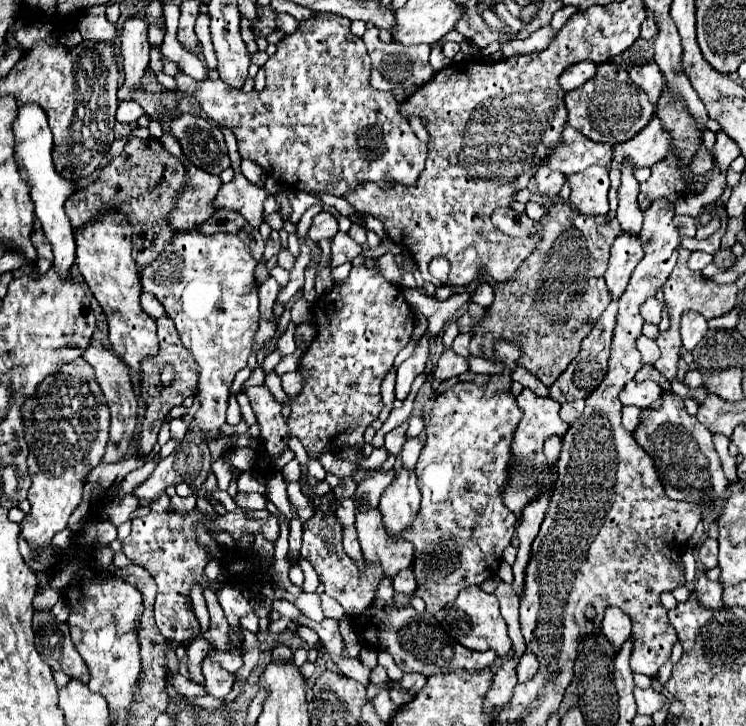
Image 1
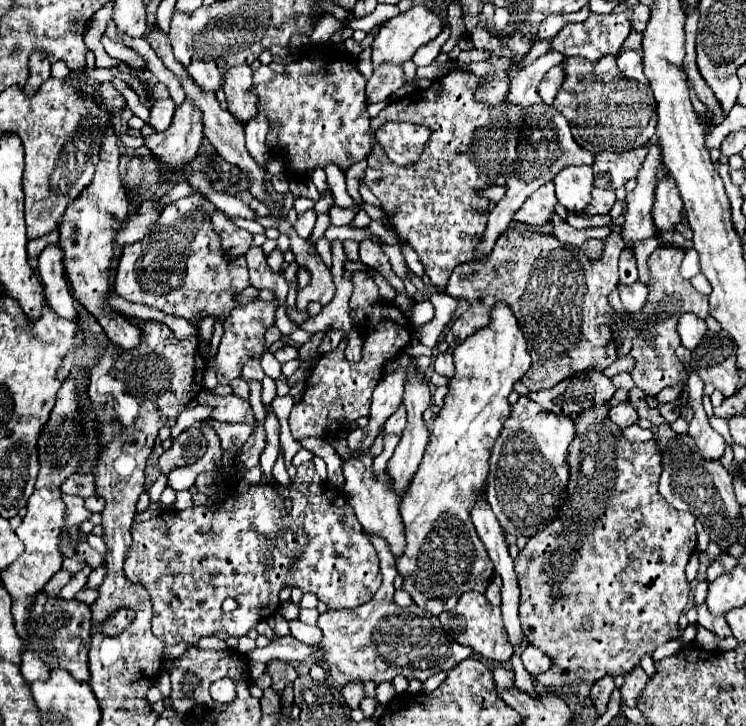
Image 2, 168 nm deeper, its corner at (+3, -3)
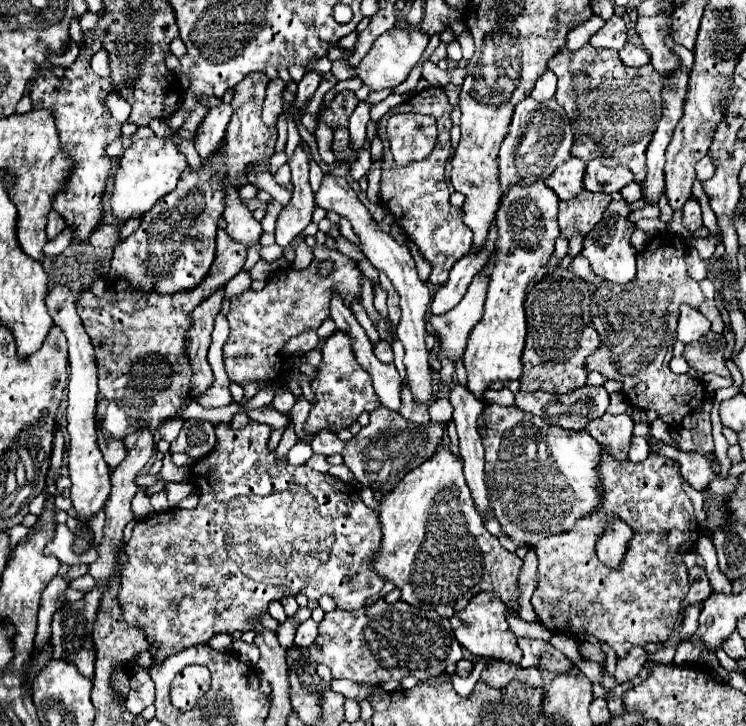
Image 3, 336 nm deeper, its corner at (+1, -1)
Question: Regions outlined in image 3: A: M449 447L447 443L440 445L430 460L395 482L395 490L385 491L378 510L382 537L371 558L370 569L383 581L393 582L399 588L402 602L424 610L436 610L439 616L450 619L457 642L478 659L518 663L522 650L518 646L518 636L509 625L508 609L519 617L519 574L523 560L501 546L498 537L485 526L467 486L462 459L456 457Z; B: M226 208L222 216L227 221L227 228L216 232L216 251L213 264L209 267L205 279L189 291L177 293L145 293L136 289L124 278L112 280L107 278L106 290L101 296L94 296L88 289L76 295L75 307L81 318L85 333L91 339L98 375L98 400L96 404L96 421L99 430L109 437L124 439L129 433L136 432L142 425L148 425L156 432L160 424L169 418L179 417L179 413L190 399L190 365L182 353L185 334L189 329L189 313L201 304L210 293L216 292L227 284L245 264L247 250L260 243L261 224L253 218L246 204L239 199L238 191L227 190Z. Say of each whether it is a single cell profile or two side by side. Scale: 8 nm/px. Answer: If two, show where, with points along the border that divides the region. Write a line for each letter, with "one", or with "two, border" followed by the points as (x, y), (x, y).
A: two, border (508, 608), (494, 590), (485, 590), (477, 593), (464, 608), (456, 612), (450, 619)
B: two, border (224, 230), (235, 242), (246, 250)

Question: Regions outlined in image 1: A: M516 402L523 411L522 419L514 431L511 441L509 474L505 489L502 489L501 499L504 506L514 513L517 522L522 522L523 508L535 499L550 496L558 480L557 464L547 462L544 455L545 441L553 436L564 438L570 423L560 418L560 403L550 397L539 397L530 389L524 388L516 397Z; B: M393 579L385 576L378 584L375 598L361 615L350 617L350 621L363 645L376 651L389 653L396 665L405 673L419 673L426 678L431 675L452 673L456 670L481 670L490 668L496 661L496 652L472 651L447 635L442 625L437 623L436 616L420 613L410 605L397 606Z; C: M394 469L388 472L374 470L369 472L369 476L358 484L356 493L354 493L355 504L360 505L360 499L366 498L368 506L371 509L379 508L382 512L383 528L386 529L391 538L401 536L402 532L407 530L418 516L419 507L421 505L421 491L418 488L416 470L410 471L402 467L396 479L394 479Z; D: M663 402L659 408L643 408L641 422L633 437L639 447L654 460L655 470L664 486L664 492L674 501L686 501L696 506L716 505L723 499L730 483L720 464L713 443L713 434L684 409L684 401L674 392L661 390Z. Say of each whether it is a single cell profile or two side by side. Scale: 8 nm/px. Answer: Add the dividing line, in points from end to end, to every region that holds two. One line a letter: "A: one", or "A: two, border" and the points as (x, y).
A: one
B: one
C: two, border (394, 479), (381, 492), (378, 500), (379, 507)
D: one

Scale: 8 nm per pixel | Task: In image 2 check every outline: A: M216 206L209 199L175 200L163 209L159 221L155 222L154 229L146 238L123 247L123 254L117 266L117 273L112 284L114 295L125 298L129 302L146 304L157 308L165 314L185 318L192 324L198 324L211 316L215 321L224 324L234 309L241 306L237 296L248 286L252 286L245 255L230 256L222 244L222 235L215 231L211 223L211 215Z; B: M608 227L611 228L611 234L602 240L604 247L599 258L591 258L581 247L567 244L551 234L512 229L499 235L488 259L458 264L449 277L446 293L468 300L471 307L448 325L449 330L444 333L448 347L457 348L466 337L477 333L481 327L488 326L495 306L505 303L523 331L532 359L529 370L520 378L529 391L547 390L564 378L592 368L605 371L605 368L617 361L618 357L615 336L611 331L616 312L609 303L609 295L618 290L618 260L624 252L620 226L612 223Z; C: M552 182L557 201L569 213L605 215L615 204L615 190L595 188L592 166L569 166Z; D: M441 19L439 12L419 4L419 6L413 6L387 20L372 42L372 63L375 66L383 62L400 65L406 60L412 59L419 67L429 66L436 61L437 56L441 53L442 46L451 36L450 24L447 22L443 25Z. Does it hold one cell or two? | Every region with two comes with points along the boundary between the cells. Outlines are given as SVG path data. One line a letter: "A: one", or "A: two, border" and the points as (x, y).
A: one
B: one
C: two, border (595, 188), (590, 193), (590, 204), (582, 213)
D: two, border (443, 25), (440, 32), (422, 45), (412, 58)

